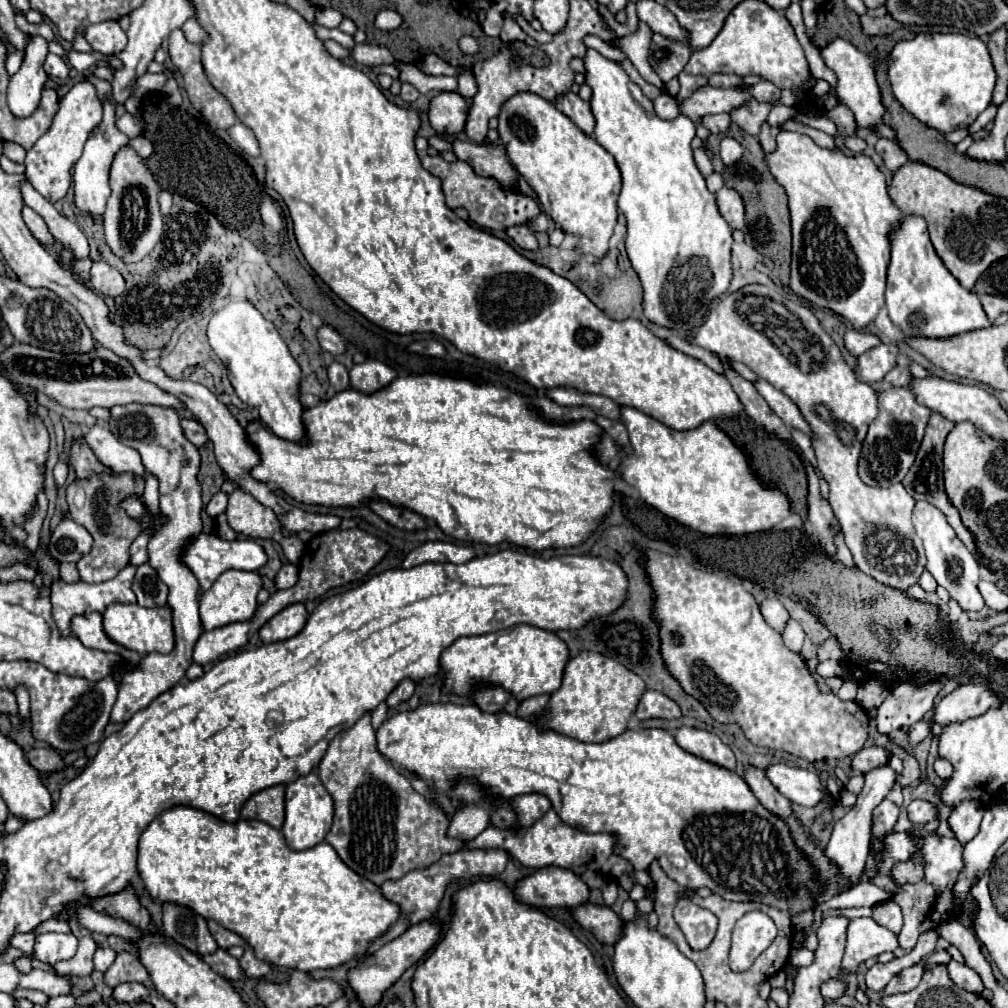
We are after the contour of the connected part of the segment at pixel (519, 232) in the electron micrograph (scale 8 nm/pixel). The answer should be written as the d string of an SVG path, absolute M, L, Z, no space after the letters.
M512 226L506 230L506 234L524 250L536 250L538 248L538 240L536 240L534 232L526 226Z

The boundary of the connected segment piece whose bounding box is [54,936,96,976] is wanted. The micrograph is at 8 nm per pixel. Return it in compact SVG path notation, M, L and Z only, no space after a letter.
M84 936L84 938L80 938L80 946L78 946L76 956L66 962L56 962L54 970L60 976L88 976L94 970L92 952L96 952L96 944L94 944L92 936Z

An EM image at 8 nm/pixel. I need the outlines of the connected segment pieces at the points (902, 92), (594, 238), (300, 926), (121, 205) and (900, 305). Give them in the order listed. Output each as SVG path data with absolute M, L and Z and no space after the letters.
M918 34L914 40L902 40L890 54L888 78L896 100L930 128L940 132L954 132L956 128L970 126L980 112L984 112L992 100L992 88L996 84L996 72L990 62L986 44L980 38L968 38L964 34Z
M520 92L502 106L498 132L508 158L534 188L540 208L566 234L578 236L578 252L602 260L610 248L608 240L616 226L616 198L622 182L612 154L594 138L586 136L552 102L530 92Z
M176 806L176 808L170 808L166 812L162 812L144 830L144 834L140 838L140 846L138 846L138 872L140 872L142 880L144 880L146 890L152 894L154 900L158 900L158 902L176 902L176 904L192 908L196 914L200 914L206 920L216 920L220 926L228 928L230 932L236 932L238 936L242 936L256 950L256 956L260 960L276 964L276 966L292 968L292 970L314 972L314 970L336 968L340 964L358 960L358 958L362 958L368 952L370 942L380 938L382 934L386 934L386 930L400 918L400 906L390 902L390 900L386 900L382 890L380 890L380 886L376 886L370 880L360 878L354 870L350 870L340 860L340 856L336 854L336 850L328 842L320 842L320 844L316 844L310 850L296 852L296 850L290 850L286 846L286 840L284 840L280 830L276 830L276 828L272 828L272 826L268 826L268 824L264 824L260 820L240 820L236 824L228 824L228 822L222 822L220 818L208 814L208 812L196 810L196 808L190 808L190 806Z
M122 146L116 152L110 168L110 188L112 194L104 212L106 242L124 262L138 262L156 246L164 230L162 214L158 208L158 182L146 166L146 160L140 158L130 146Z
M902 218L900 228L890 238L892 258L888 266L886 310L894 326L898 326L904 336L924 336L942 340L990 326L990 320L984 316L984 308L978 296L966 290L936 256L924 218Z

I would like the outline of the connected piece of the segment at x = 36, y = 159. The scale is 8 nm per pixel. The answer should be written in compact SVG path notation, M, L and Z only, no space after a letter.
M80 82L72 86L72 90L60 100L60 110L54 116L54 122L50 130L28 150L26 160L24 160L24 174L28 182L48 200L48 202L58 202L66 196L70 182L72 182L72 166L82 154L82 146L88 140L92 128L100 124L100 100L96 96L96 90L90 82Z

